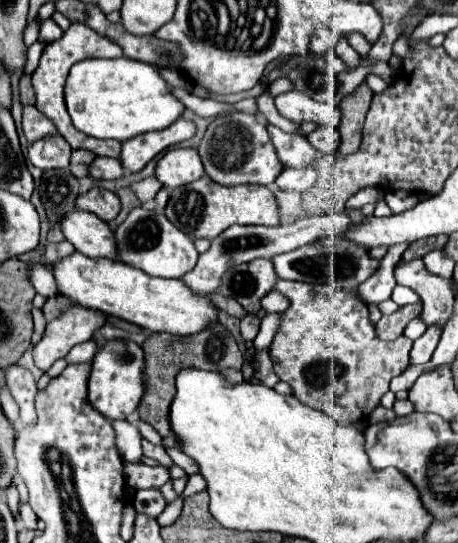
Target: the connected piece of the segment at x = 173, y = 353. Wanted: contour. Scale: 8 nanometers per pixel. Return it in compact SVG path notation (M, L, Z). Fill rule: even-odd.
M215 324L195 336L171 336L171 334L151 334L143 342L145 352L145 396L137 408L141 420L149 422L161 436L169 436L169 406L175 392L175 376L181 368L201 368L201 370L221 370L233 368L241 370L243 354L223 324Z

